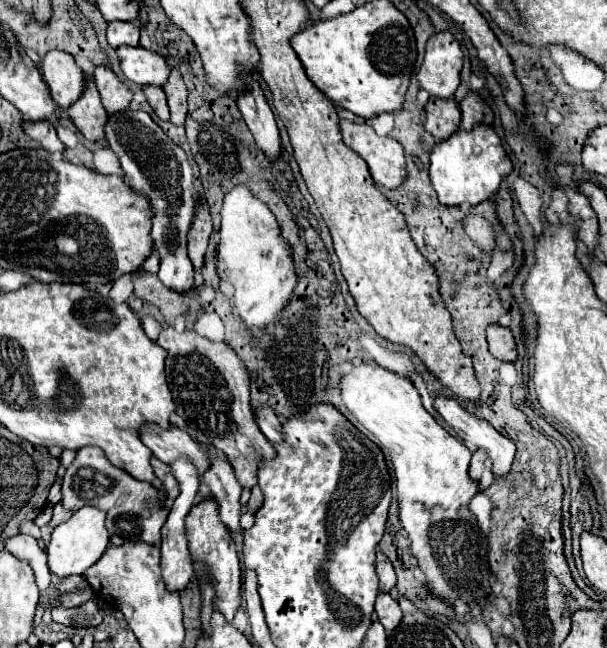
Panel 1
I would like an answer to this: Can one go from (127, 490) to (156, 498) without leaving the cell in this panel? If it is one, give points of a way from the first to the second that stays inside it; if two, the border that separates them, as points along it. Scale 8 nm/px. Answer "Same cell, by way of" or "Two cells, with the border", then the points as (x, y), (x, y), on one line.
Same cell, by way of (141, 493)

